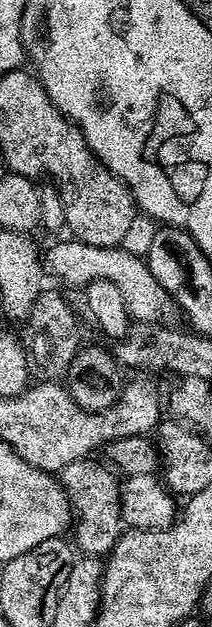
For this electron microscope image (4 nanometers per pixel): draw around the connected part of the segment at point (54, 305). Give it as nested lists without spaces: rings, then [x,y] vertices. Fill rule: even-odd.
[[[43,290],[36,299],[20,335],[21,346],[27,353],[29,376],[35,382],[57,382],[70,370],[83,341],[82,329],[73,309],[56,291]]]

